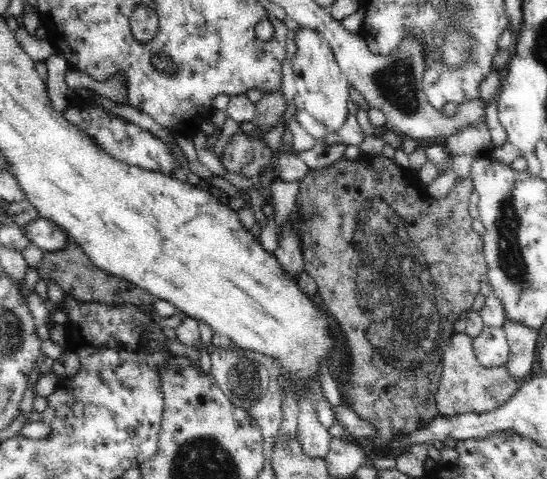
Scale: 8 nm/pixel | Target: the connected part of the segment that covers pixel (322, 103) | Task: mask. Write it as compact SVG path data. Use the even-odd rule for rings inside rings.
M300 27L291 44L292 69L298 96L302 98L303 108L315 120L319 120L329 133L337 132L347 120L349 102L349 81L339 68L334 52L325 35L317 28Z

